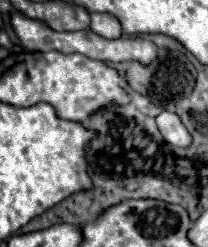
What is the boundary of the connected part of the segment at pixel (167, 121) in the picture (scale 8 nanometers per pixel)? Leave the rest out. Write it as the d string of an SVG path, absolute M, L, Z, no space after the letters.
M163 108L155 120L157 120L159 132L165 136L165 140L169 144L173 144L173 146L189 146L191 144L191 136L175 112Z

